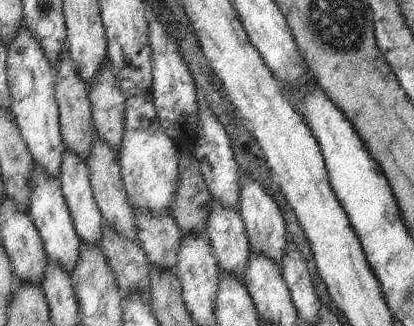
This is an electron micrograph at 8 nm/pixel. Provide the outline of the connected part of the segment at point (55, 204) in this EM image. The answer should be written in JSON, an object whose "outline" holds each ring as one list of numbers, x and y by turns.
{"outline":[[35,164,30,185,32,193,29,196,30,207,28,208,28,215,42,238,45,254,51,263,57,263,64,271,71,274,74,266,78,263,80,246,83,242,75,232,74,222,65,202,60,181,53,179]]}

